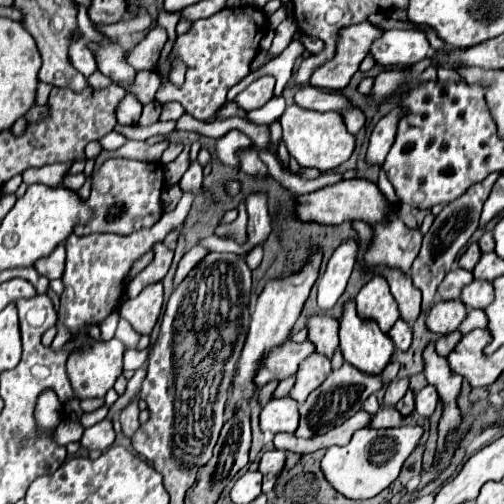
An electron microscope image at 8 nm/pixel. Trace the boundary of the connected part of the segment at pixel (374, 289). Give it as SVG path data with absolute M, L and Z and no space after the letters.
M374 273L360 293L356 295L356 307L360 317L372 317L378 321L378 327L388 333L392 323L400 317L396 301L388 289L388 281L382 279L380 273Z

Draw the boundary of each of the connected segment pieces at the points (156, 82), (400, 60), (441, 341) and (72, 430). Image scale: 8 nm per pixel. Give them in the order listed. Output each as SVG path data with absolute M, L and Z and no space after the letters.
M150 69L150 71L138 71L136 75L136 81L132 85L127 83L118 83L121 87L124 87L128 92L133 93L144 105L150 103L160 87L160 75Z
M388 29L384 35L374 41L370 53L376 63L384 67L402 67L422 61L430 51L430 43L426 33L422 31L404 31L404 29Z
M452 331L452 333L446 333L446 335L442 335L442 337L438 337L438 341L436 341L436 351L438 351L438 355L450 355L450 351L454 349L454 345L458 343L462 339L462 333L460 331Z
M64 419L56 431L54 431L54 441L58 441L58 445L68 445L70 441L80 441L84 427L68 427L68 421Z

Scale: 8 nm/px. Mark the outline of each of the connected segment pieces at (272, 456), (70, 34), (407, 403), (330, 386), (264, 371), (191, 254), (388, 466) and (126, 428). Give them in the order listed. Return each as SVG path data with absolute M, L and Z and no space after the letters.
M274 449L274 451L266 451L262 455L262 467L260 467L260 473L264 475L264 483L262 483L262 493L270 493L274 489L274 483L284 467L284 451L280 449Z
M28 17L26 19L28 25L24 25L30 35L36 39L38 49L42 53L42 69L38 73L38 79L56 87L70 87L74 91L82 91L88 87L88 81L82 73L78 73L74 69L74 65L70 65L70 57L68 57L68 49L74 43L74 37L78 35L78 23L76 17Z
M410 389L406 393L406 397L402 397L398 403L396 403L396 409L402 413L402 415L408 415L414 411L414 391Z
M344 361L344 365L338 371L332 371L330 377L308 395L306 403L300 407L300 425L294 435L314 437L318 433L326 433L330 429L330 425L334 427L334 425L346 421L348 417L352 417L362 407L362 403L368 399L368 395L372 395L380 389L382 389L380 375L370 377L366 373L358 373L358 369L354 369L354 365Z
M288 339L284 345L280 345L268 353L262 367L258 369L256 385L262 387L272 379L282 381L286 377L292 377L296 373L298 365L302 365L302 361L306 357L310 357L310 353L314 353L314 351L316 349L314 349L314 345L310 345L310 341L296 343L296 341Z
M196 245L190 251L184 254L181 258L176 272L174 276L173 283L174 285L178 285L181 283L188 273L202 260L207 254L209 250L204 249L200 245Z
M420 425L390 427L390 429L358 429L352 441L344 447L328 447L322 457L322 471L326 479L348 499L370 499L384 491L394 479L398 479L404 461L414 453L424 429Z
M136 397L136 399L134 399L128 407L124 407L124 409L122 409L122 413L120 413L122 433L124 433L126 437L132 437L132 435L138 431L138 427L140 427L138 413L140 413L140 409L138 409L138 397Z

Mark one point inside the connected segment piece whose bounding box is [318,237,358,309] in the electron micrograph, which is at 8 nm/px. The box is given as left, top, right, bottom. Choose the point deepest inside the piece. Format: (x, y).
(331, 286)

